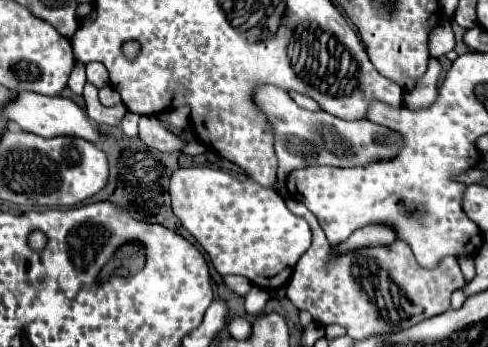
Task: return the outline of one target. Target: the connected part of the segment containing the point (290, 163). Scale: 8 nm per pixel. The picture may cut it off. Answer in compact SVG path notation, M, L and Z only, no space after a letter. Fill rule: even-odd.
M261 87L255 91L255 101L263 107L267 119L271 119L275 131L275 153L279 159L279 181L285 183L289 173L313 165L331 165L331 167L365 167L369 163L395 159L403 149L403 137L379 123L363 121L345 121L325 111L307 111L301 109L285 91L277 87Z

